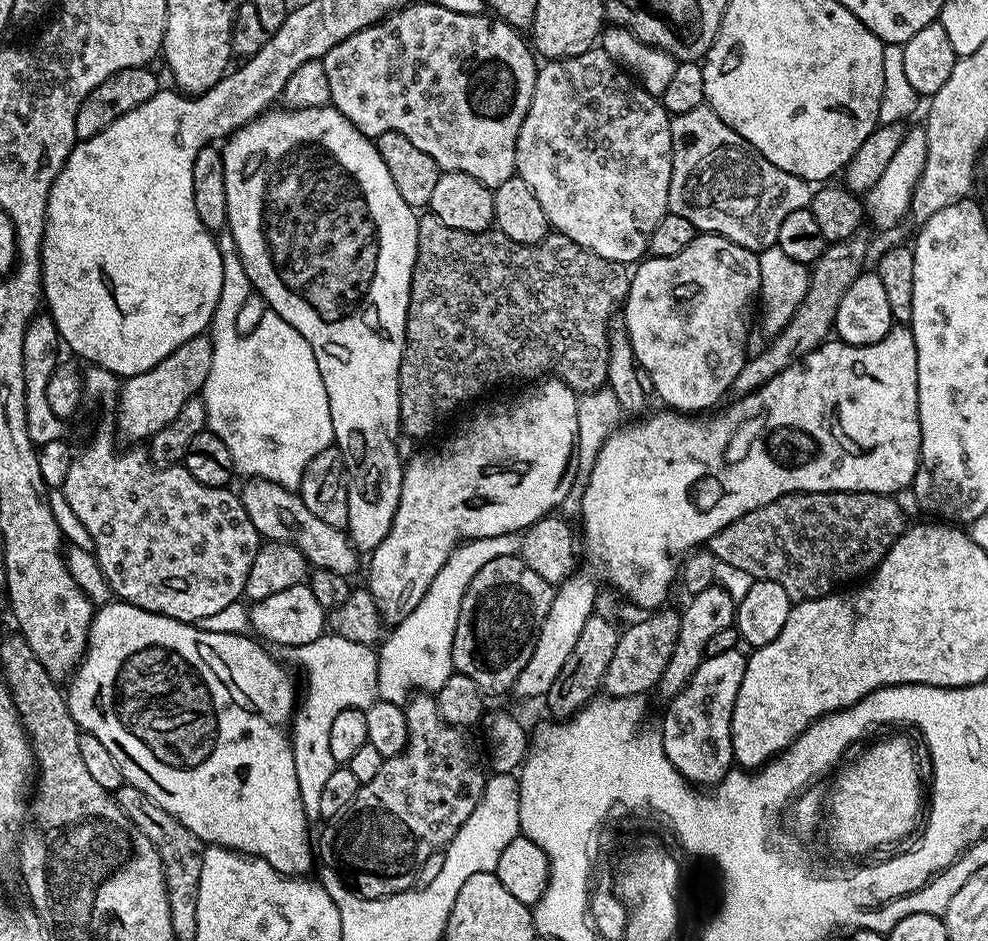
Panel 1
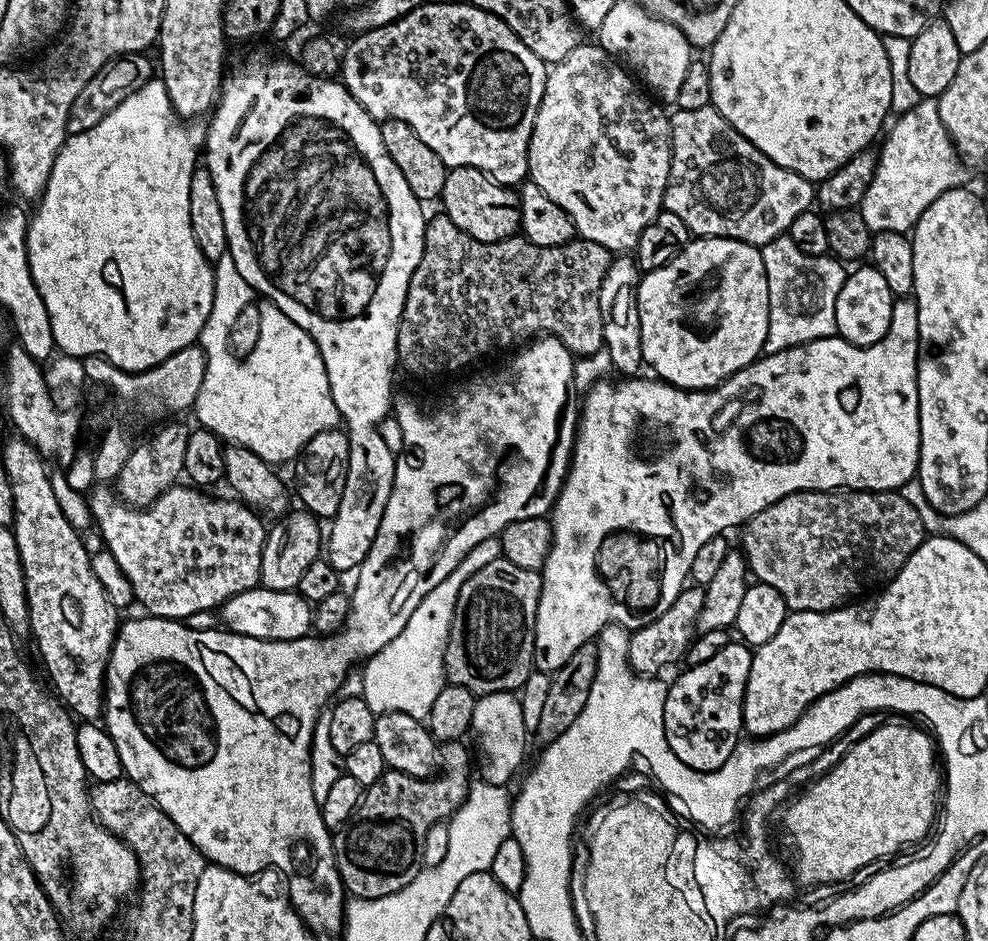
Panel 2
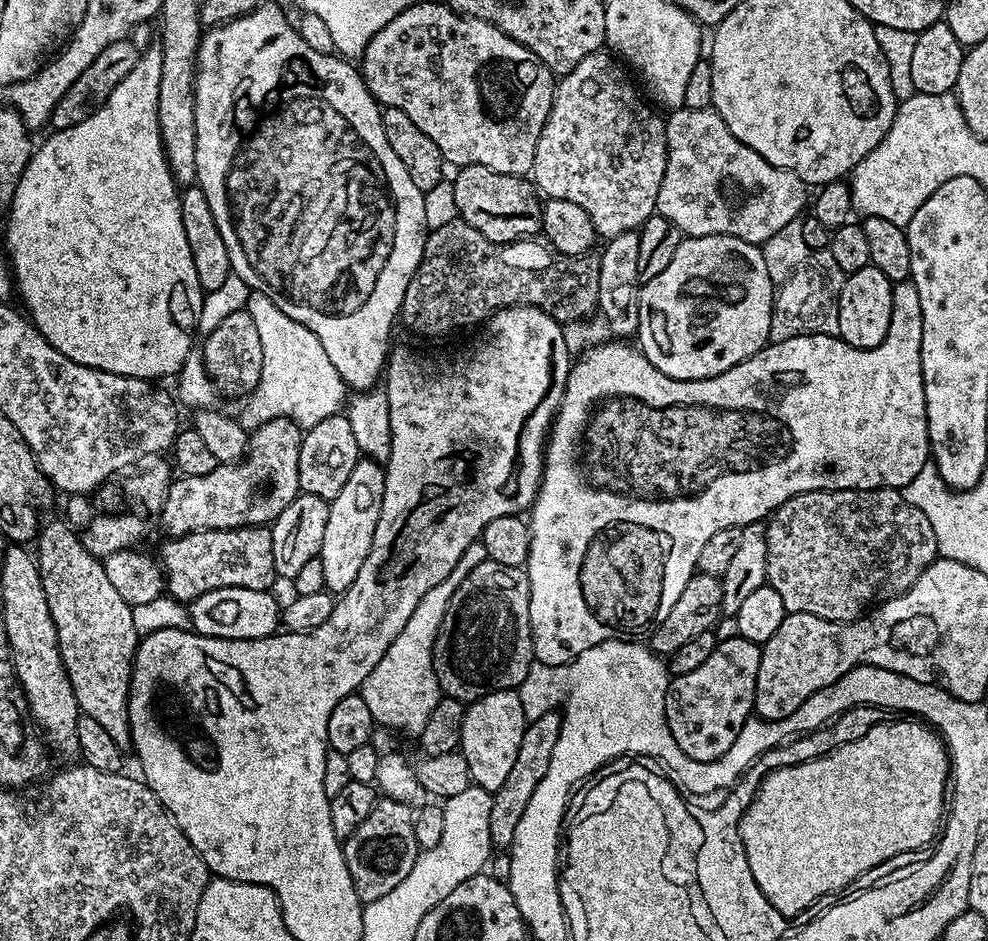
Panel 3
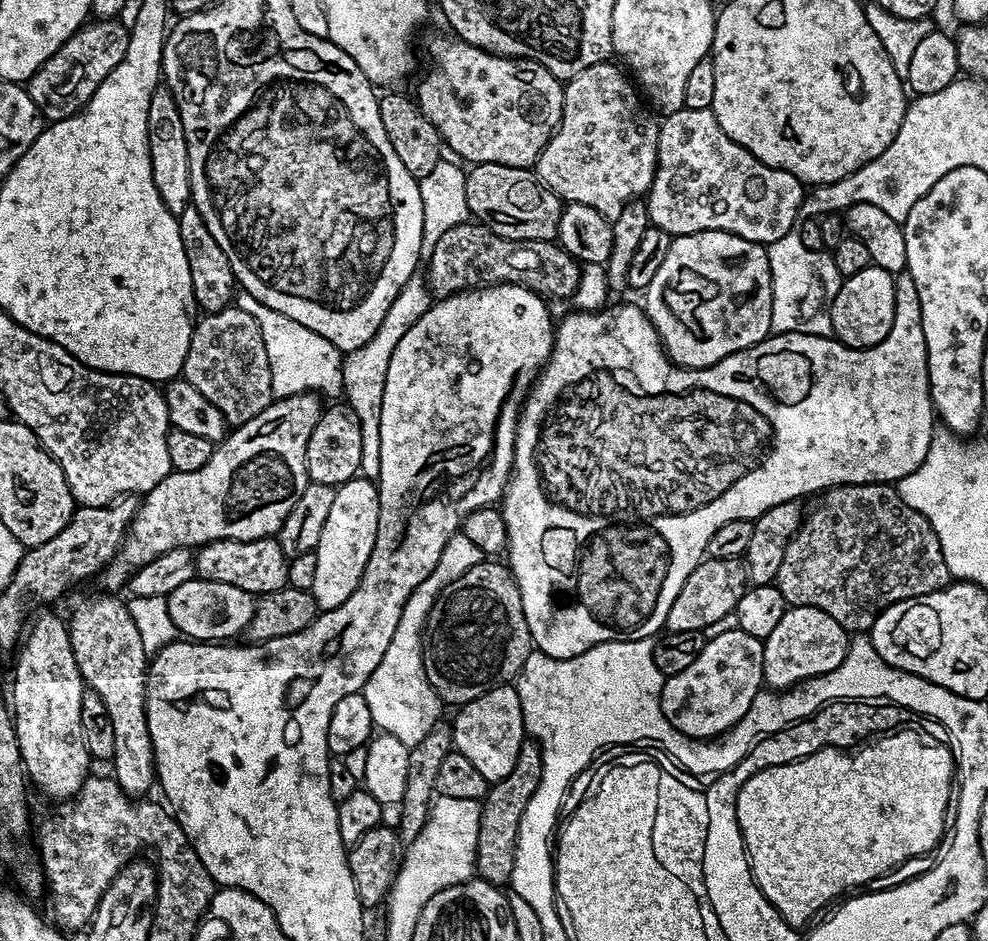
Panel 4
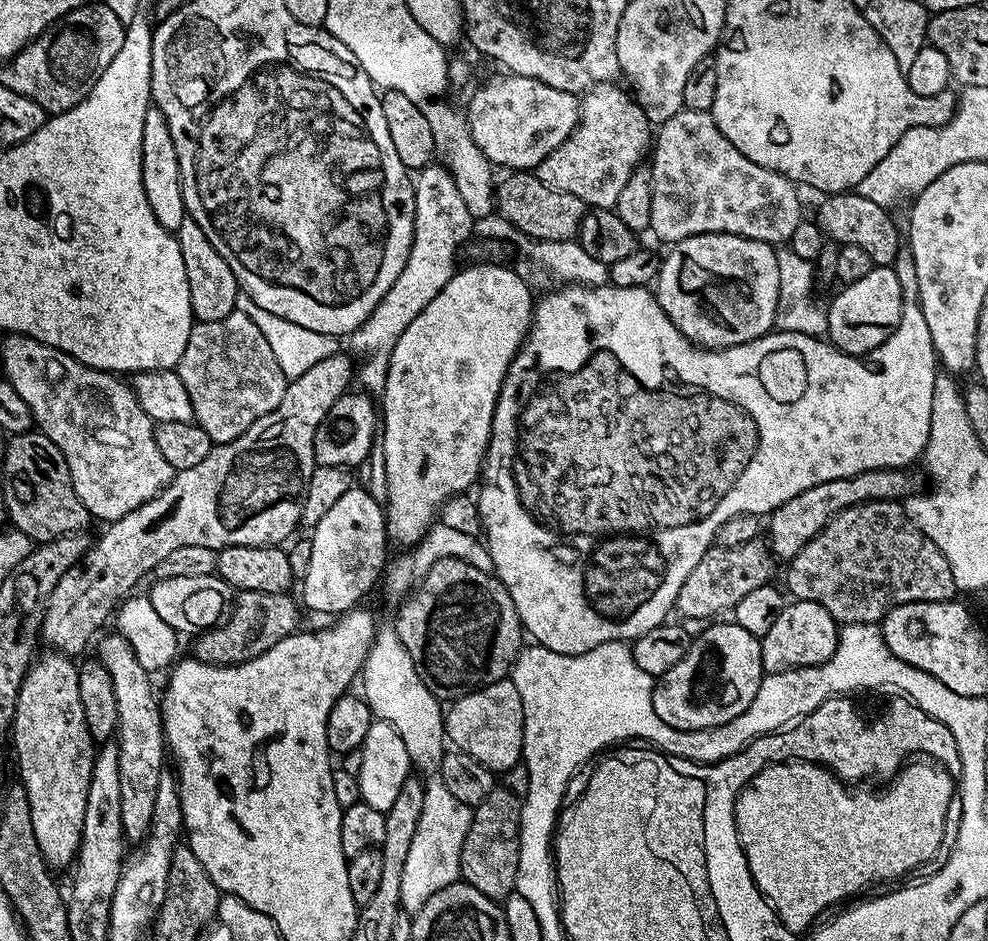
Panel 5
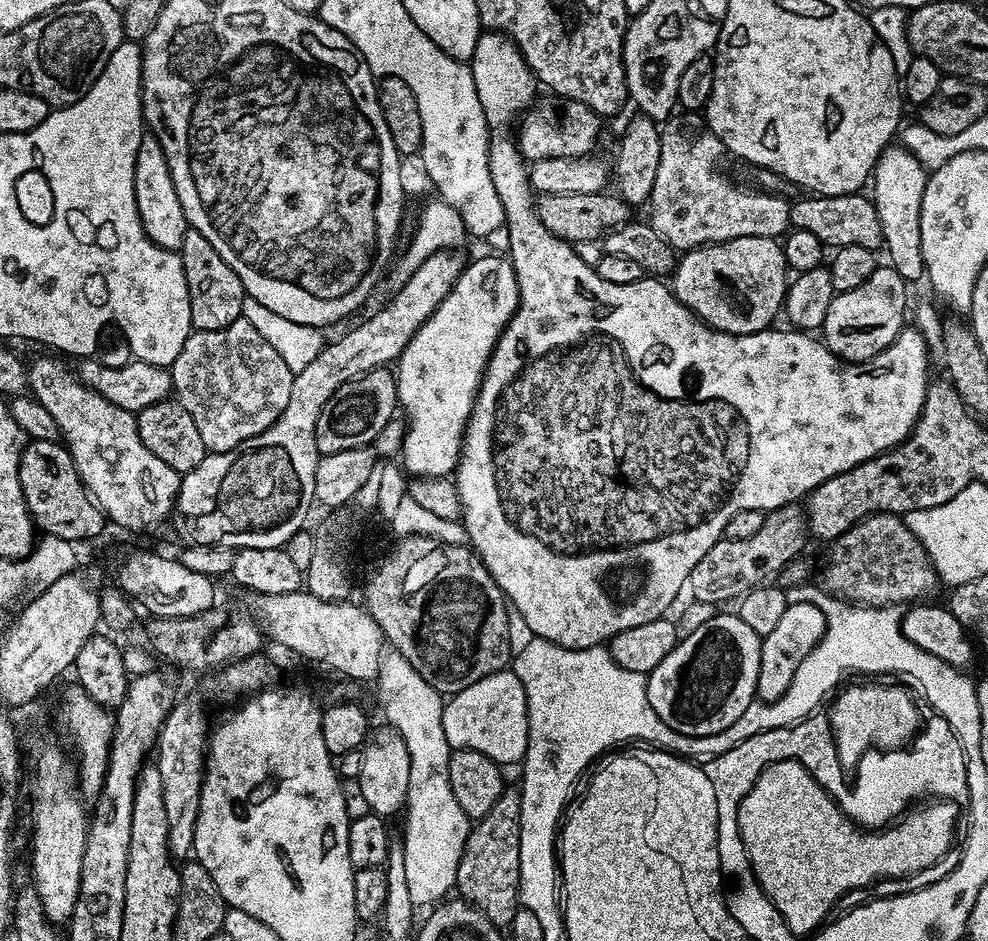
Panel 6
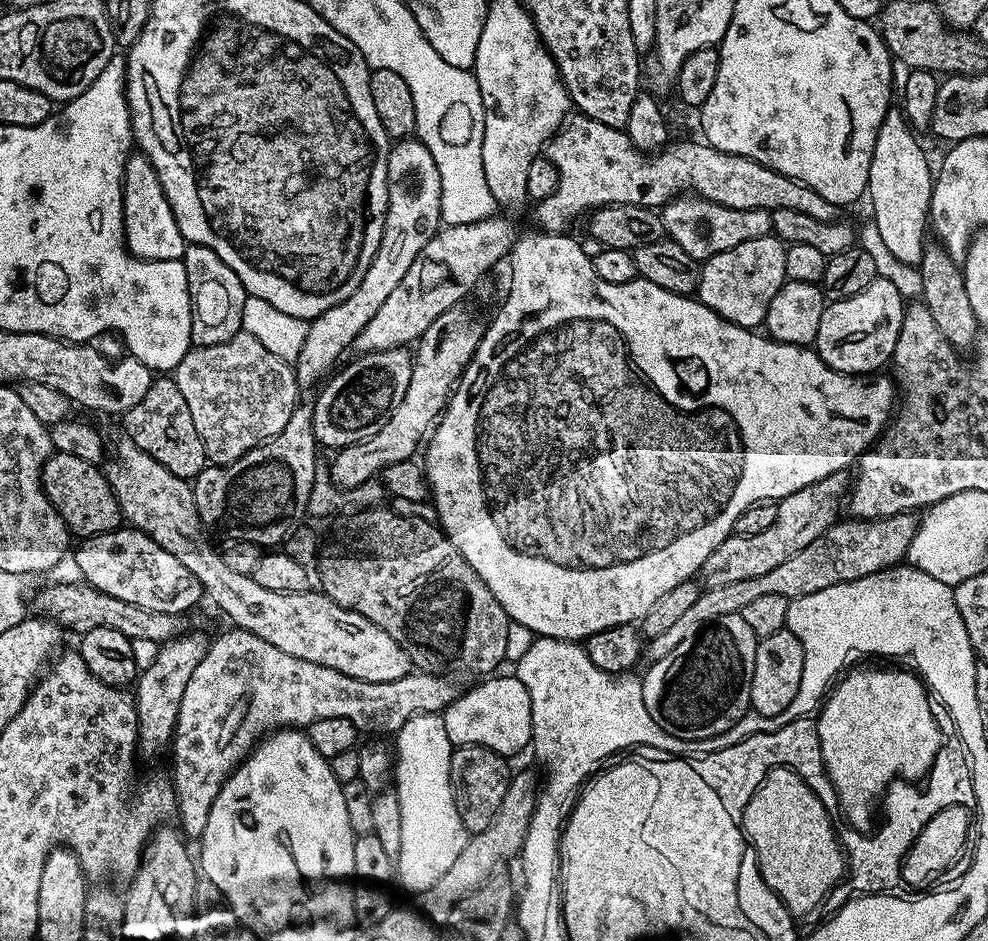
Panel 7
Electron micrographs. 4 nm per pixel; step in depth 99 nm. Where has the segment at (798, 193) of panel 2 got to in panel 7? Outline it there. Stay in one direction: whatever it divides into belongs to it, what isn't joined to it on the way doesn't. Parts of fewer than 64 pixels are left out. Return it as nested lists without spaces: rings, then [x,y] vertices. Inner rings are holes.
[[[691,194],[677,195],[664,205],[660,217],[667,239],[677,243],[697,262],[709,260],[714,254],[722,254],[722,250],[734,250],[734,246],[742,246],[742,242],[750,242],[750,238],[762,238],[772,232],[769,209],[734,210]]]

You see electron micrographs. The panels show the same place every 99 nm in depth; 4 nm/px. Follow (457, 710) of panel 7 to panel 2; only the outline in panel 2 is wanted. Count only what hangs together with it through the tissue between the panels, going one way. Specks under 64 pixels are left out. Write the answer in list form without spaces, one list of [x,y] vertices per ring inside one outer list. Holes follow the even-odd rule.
[[[486,692],[476,697],[470,740],[476,743],[474,760],[480,763],[480,780],[511,785],[512,775],[524,764],[524,751],[530,744],[530,724],[522,718],[522,702],[516,692]]]

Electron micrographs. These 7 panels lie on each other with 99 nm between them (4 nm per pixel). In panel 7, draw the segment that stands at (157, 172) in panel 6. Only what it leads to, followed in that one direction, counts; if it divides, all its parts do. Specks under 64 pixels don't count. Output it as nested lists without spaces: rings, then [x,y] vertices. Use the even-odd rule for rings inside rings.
[[[133,151],[126,158],[122,198],[124,243],[128,251],[139,260],[183,260],[186,247],[184,235],[182,230],[178,230],[178,222],[174,218],[174,210],[170,210],[166,190],[162,190],[162,182],[158,182],[158,174],[150,158],[146,158],[142,151]]]

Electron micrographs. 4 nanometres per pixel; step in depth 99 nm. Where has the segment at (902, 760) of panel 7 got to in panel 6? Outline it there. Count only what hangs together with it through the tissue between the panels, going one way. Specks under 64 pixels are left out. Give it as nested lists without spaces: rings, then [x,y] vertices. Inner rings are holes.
[[[856,684],[846,689],[833,702],[830,719],[840,765],[846,770],[873,750],[905,747],[922,727],[922,715],[911,694],[896,684]]]

